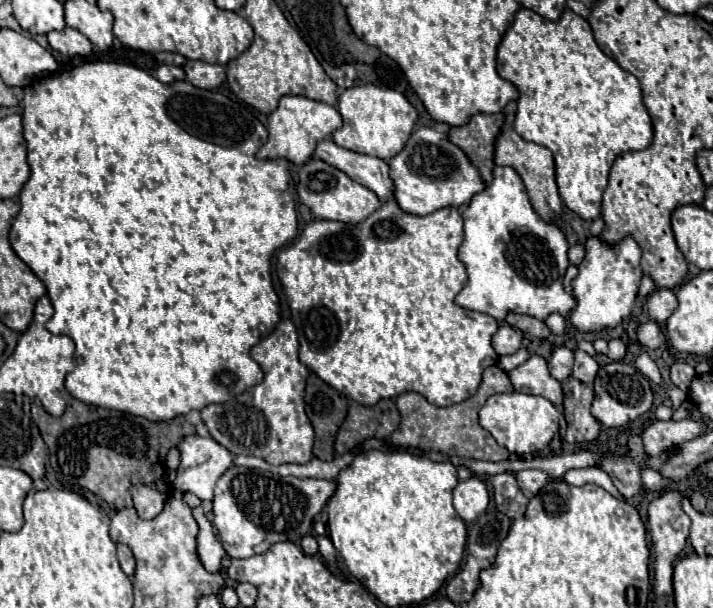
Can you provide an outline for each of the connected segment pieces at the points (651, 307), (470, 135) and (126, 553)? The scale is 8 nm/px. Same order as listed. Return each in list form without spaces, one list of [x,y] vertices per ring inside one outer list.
[[[654,289],[648,295],[646,307],[648,307],[648,315],[652,317],[652,321],[662,323],[678,307],[678,301],[676,301],[676,295],[674,295],[672,289]]]
[[[490,113],[490,115],[474,115],[470,123],[462,127],[450,129],[450,139],[456,143],[480,169],[480,175],[486,183],[492,183],[494,175],[494,141],[500,135],[502,125],[506,123],[506,115]]]
[[[124,543],[118,545],[118,561],[120,561],[122,571],[124,571],[128,577],[132,577],[132,575],[134,575],[134,555],[132,555],[130,547],[124,545]]]

